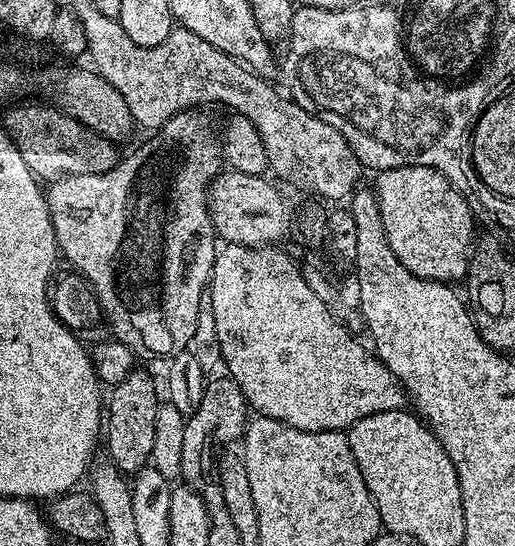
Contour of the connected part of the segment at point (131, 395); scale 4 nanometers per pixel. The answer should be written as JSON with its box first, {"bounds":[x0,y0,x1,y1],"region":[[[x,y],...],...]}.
{"bounds":[105,370,161,474],"region":[[[132,370],[120,384],[109,392],[109,403],[105,408],[105,444],[111,455],[110,463],[123,474],[134,474],[148,467],[153,450],[153,430],[157,427],[157,410],[161,403],[161,392],[155,389],[155,380],[147,372]]]}

